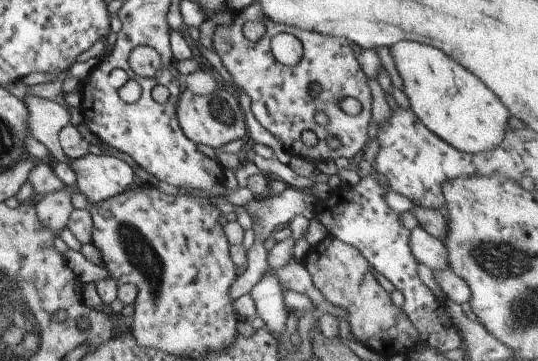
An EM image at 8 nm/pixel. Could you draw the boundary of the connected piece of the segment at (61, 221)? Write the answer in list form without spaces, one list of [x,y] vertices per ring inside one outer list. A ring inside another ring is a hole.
[[[65,187],[62,191],[41,196],[41,199],[34,205],[34,213],[37,222],[40,222],[44,229],[55,235],[66,227],[71,211],[74,209],[70,203],[70,194],[76,192],[73,188]]]

